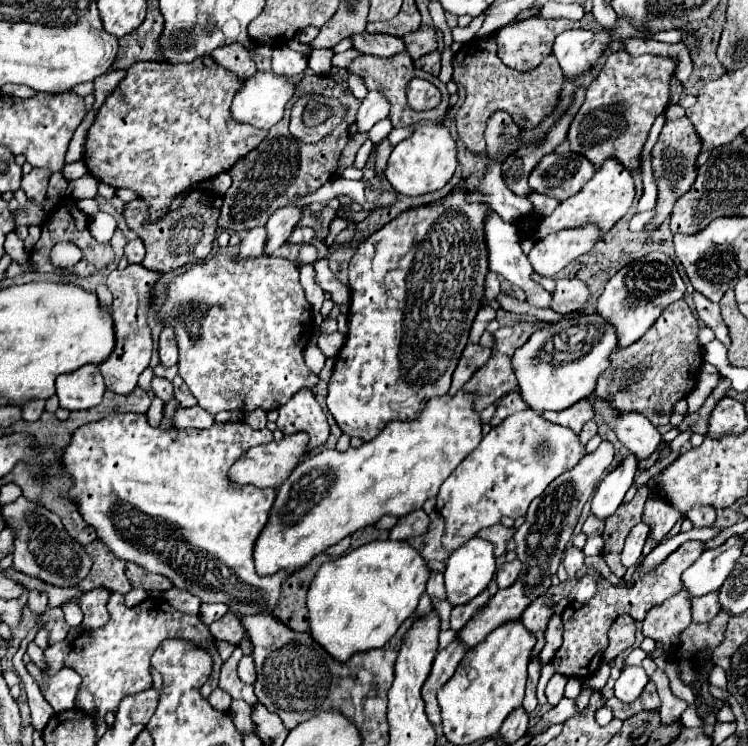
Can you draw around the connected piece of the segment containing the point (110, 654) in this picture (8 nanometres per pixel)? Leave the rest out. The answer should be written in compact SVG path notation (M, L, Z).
M112 592L108 610L110 610L108 624L98 630L82 632L74 640L70 654L66 654L64 658L64 668L72 668L82 676L82 684L76 694L76 708L84 710L90 716L100 716L100 718L104 718L108 712L116 714L122 698L152 686L150 656L168 638L190 640L196 646L206 649L212 656L214 665L209 680L202 686L200 692L204 698L208 698L210 692L218 688L223 660L212 646L212 636L208 634L208 626L204 626L198 616L182 614L172 606L168 606L164 600L152 600L152 598L146 598L134 608L126 608L124 596L118 592Z

